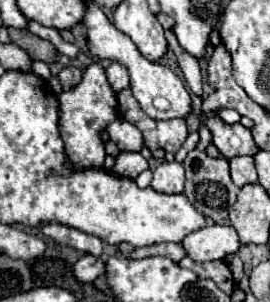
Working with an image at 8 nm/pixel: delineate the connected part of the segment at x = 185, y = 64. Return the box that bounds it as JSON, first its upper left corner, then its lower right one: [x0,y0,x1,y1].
[166,29,202,97]

